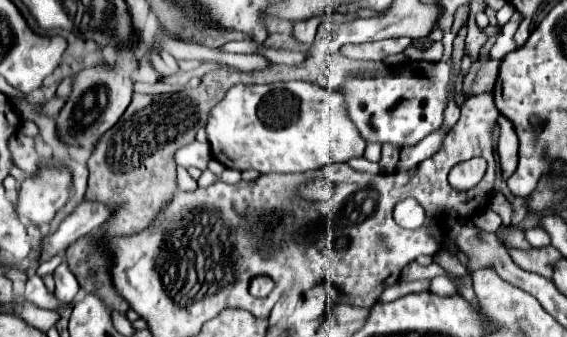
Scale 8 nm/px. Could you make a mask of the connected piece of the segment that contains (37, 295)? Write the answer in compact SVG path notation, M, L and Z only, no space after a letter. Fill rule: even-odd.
M31 275L25 285L25 299L41 309L59 309L59 301L53 297L53 293L47 291L43 279L39 275Z

